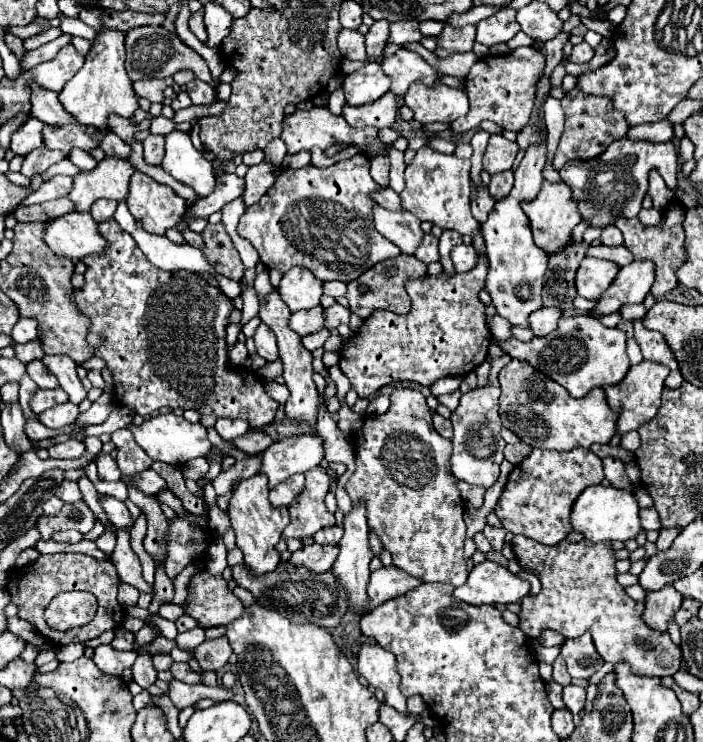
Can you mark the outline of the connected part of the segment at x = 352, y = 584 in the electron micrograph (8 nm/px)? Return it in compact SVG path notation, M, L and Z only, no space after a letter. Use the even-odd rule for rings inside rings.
M358 502L352 506L352 510L344 516L344 536L340 540L340 554L332 566L332 572L338 576L338 582L348 588L350 594L350 604L358 610L360 616L366 614L366 606L368 606L368 596L366 596L366 586L368 586L368 578L370 578L370 570L368 564L374 558L374 552L368 544L368 524L366 524L366 504Z

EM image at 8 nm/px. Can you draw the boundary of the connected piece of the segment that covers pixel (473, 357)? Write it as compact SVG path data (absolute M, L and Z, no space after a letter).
M478 254L478 264L464 274L440 274L440 276L422 276L424 280L408 280L406 292L412 298L412 310L404 316L392 314L392 312L374 312L370 314L362 328L340 348L340 368L344 376L350 380L352 388L358 392L360 398L374 396L382 386L410 380L420 386L432 386L438 378L446 376L466 376L468 372L476 370L486 358L488 358L488 346L492 340L492 334L486 324L484 304L478 298L478 292L482 290L484 278L488 272L488 258Z

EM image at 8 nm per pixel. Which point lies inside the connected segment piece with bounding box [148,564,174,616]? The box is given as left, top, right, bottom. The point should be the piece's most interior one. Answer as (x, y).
(164, 587)

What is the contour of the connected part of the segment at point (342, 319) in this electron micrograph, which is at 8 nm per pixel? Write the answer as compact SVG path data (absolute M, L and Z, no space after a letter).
M334 304L330 308L324 308L324 316L326 316L326 324L324 328L332 330L332 328L338 328L340 324L348 324L348 318L350 318L350 310L340 306L340 304Z

